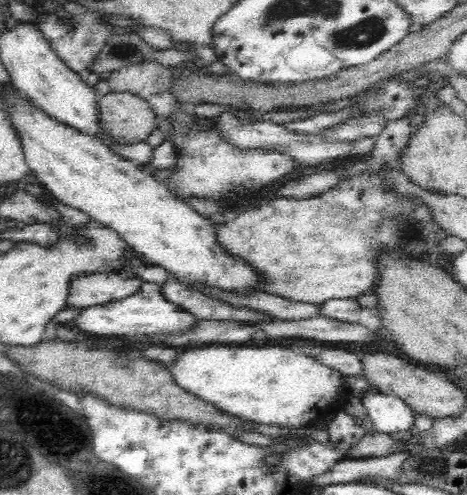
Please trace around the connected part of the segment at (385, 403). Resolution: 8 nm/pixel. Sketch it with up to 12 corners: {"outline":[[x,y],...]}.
{"outline":[[400,397],[359,398],[376,432],[402,432],[415,413]]}

